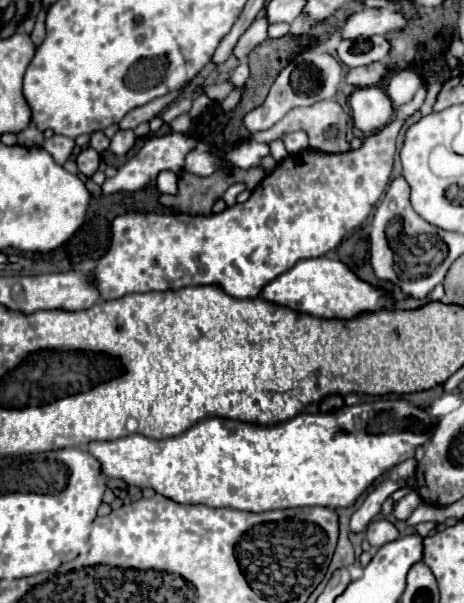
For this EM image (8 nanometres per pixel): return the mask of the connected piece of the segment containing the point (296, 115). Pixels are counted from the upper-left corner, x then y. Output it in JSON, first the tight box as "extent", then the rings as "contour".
{"extent":[252,99,348,153],"contour":[[[328,99],[328,101],[318,101],[316,105],[310,107],[300,107],[300,109],[292,109],[290,113],[286,113],[286,117],[282,121],[278,121],[272,129],[260,131],[260,133],[252,133],[254,141],[260,143],[272,143],[276,139],[280,139],[284,133],[292,133],[292,131],[306,131],[310,137],[310,147],[318,147],[326,153],[344,153],[348,151],[348,141],[346,141],[346,131],[348,131],[348,115],[342,111],[342,107]]]}

